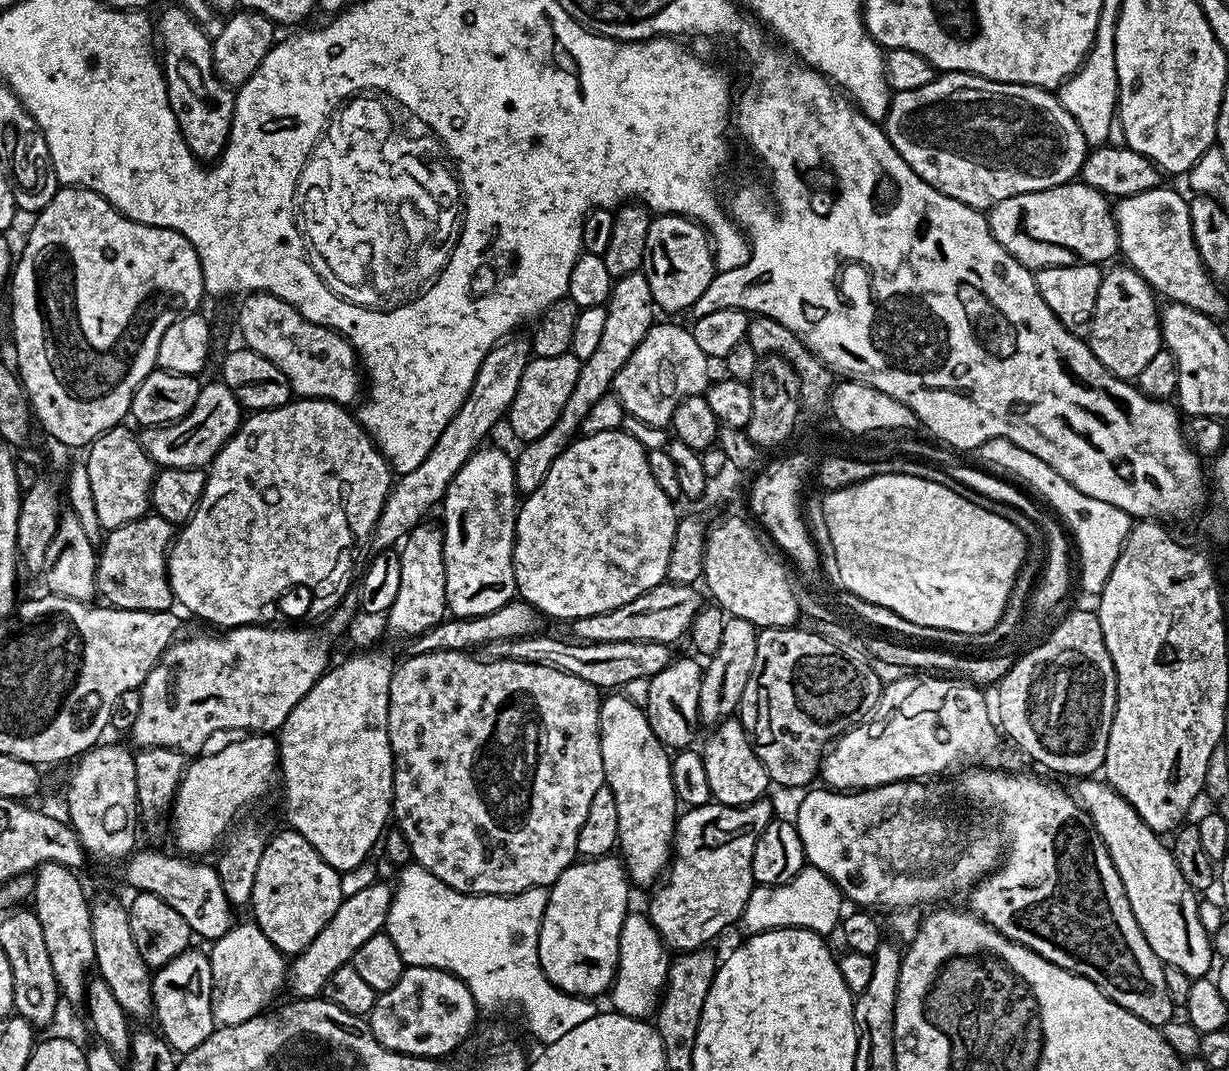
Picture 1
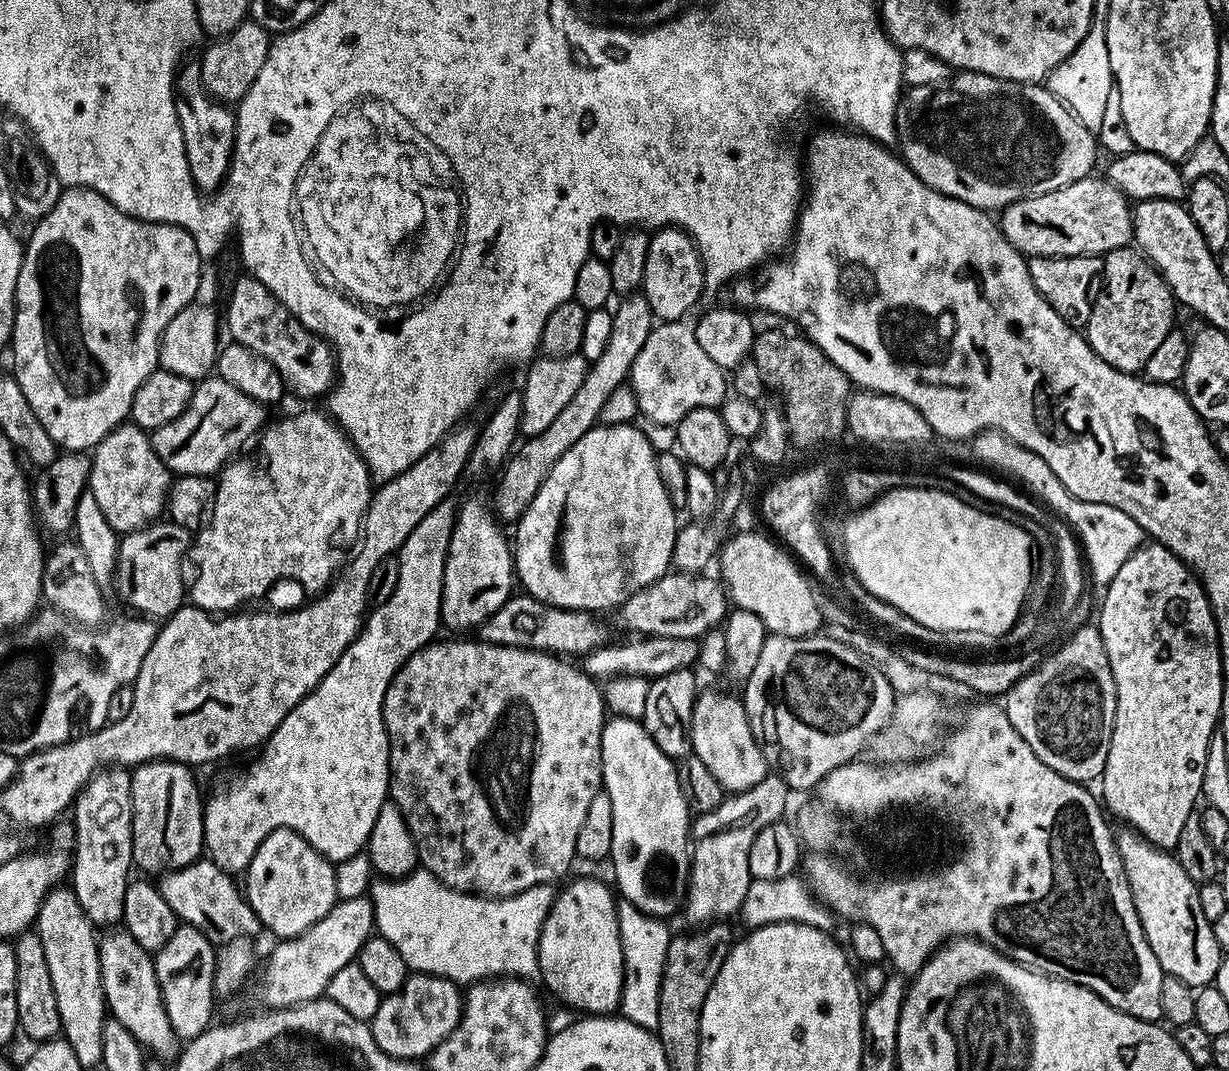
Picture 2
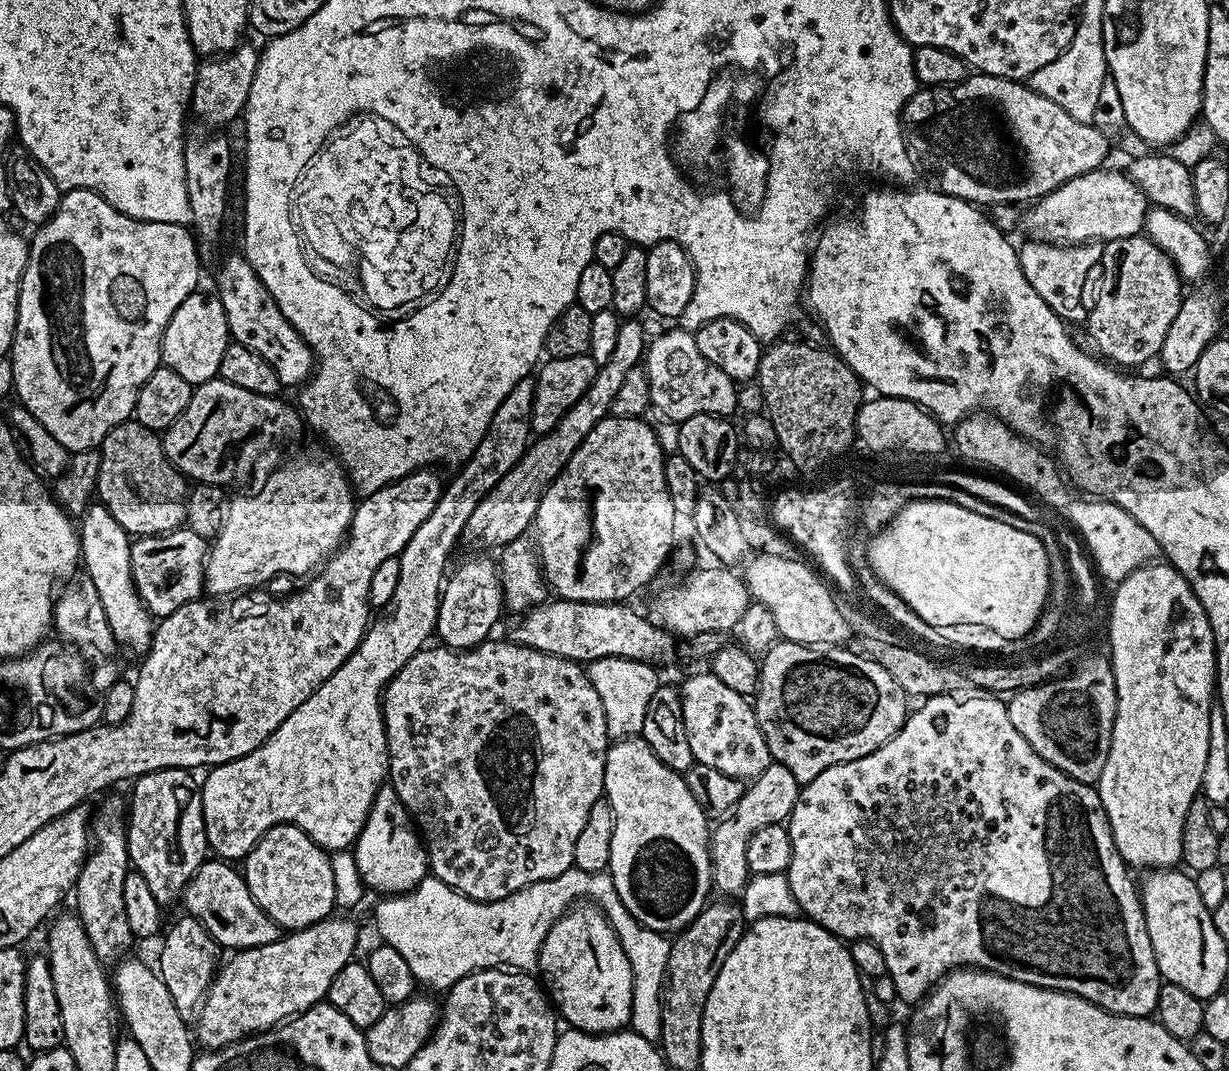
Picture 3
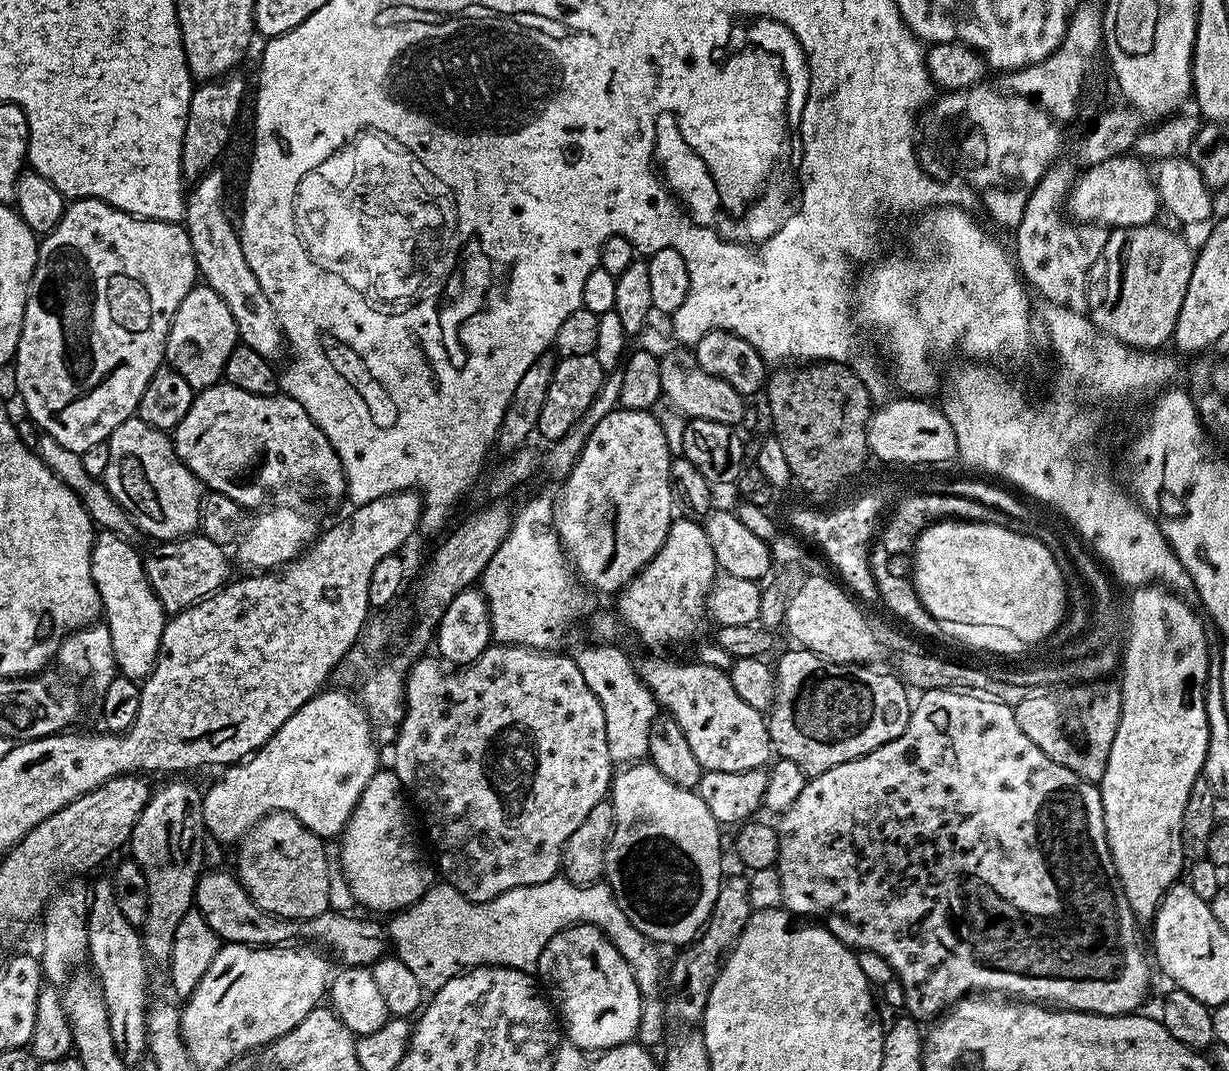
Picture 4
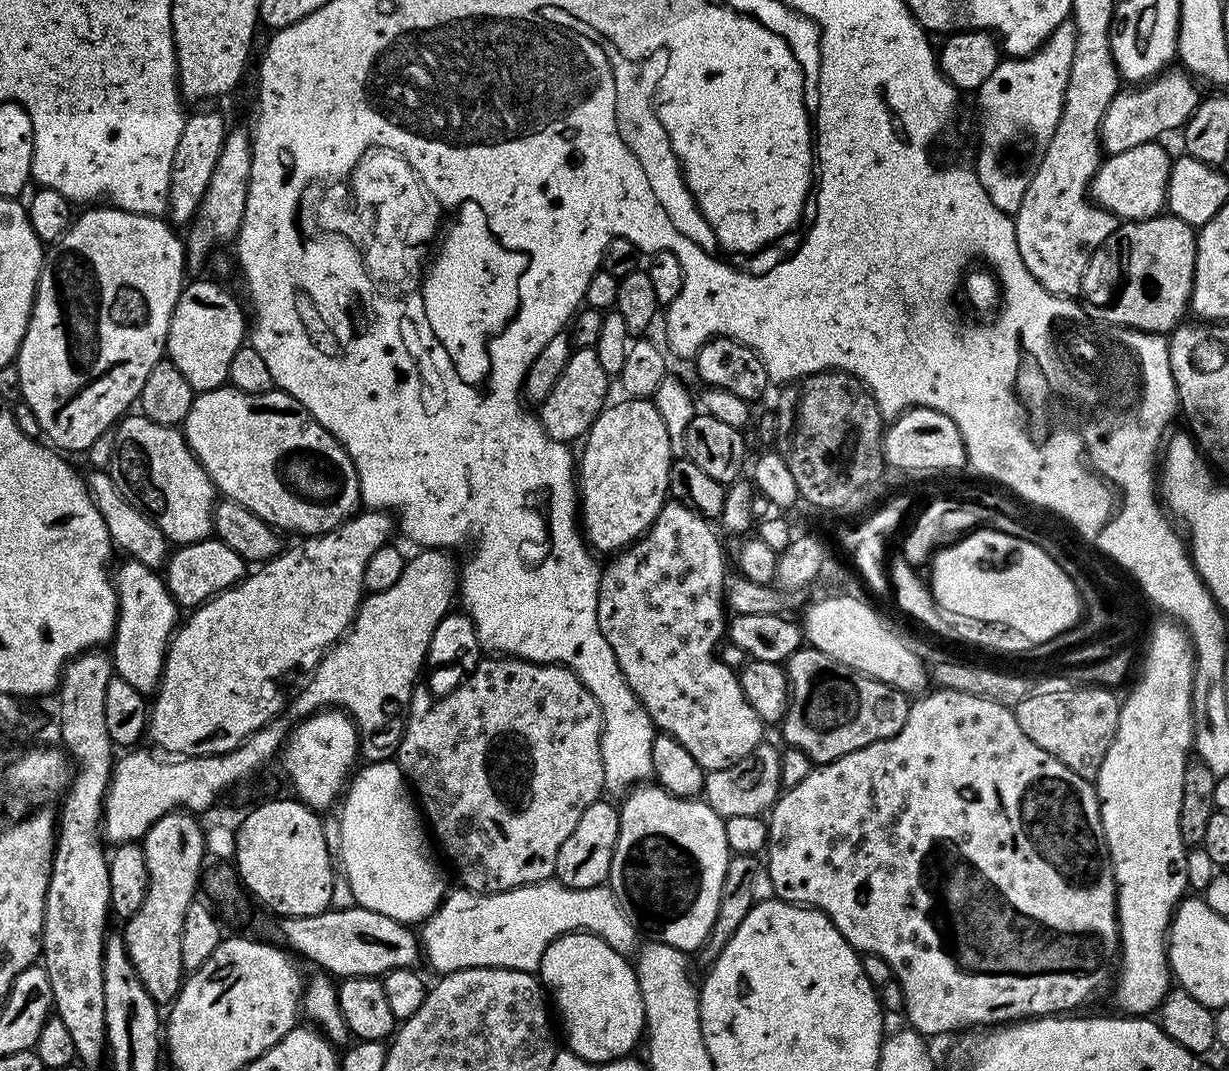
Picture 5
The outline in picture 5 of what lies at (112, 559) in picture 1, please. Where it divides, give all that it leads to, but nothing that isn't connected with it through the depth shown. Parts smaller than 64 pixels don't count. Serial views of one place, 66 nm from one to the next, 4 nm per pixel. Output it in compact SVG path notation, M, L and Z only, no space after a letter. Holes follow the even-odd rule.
M209 538L177 547L167 557L162 575L168 586L168 593L175 598L177 605L181 609L195 610L219 592L225 592L227 588L239 584L246 575L246 561L243 556L230 550L230 546Z

